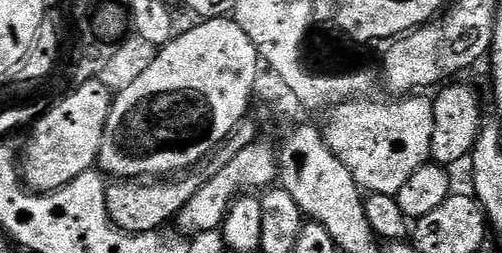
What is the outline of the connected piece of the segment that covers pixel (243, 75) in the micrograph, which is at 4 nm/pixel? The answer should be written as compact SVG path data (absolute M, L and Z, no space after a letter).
M233 17L224 18L208 18L197 23L191 30L175 33L166 46L161 47L154 56L154 59L144 69L143 74L136 77L132 83L128 84L128 88L124 88L116 94L115 102L108 127L106 129L106 139L100 152L97 165L100 167L103 175L109 176L114 180L158 180L163 176L178 176L183 172L190 172L197 162L204 163L211 157L218 147L224 145L234 130L237 129L243 118L251 113L251 100L255 97L254 85L256 84L257 74L260 69L260 59L256 50L256 45L252 44L248 33L234 21Z

